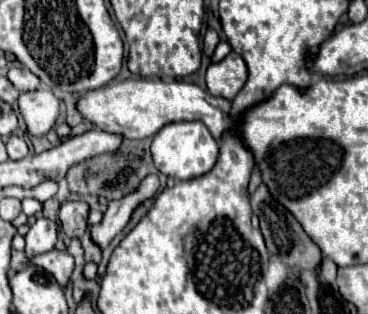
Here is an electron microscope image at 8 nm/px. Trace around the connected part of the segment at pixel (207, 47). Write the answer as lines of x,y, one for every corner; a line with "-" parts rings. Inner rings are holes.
209,27
207,33
205,33
205,37
203,37
203,53
211,57
211,55
213,55
213,49
215,49
217,43
219,43
219,37
217,37
217,33

